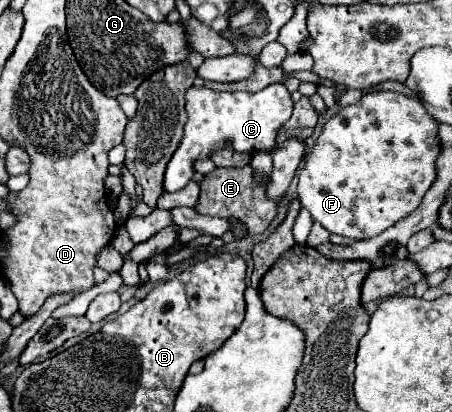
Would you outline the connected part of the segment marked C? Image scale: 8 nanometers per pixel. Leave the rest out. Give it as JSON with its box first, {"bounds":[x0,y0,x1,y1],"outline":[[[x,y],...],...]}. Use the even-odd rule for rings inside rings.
{"bounds":[165,84,293,192],"outline":[[[271,84],[261,92],[217,92],[211,88],[191,86],[185,92],[187,124],[185,134],[165,170],[165,190],[177,192],[187,186],[195,174],[193,164],[197,160],[211,158],[219,148],[231,146],[235,152],[259,152],[275,146],[277,128],[283,126],[293,112],[293,98],[285,84]]]}

